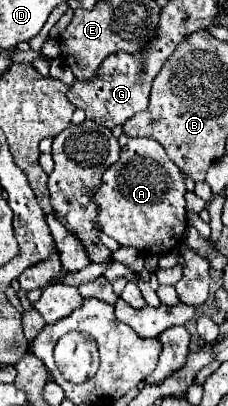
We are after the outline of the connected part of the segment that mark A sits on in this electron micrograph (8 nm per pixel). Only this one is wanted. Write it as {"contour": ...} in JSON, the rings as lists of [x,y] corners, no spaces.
{"contour":[[[130,138],[120,152],[120,160],[106,170],[102,184],[94,190],[92,202],[98,206],[102,230],[120,246],[132,246],[142,254],[160,256],[178,248],[186,232],[184,180],[180,168],[170,162],[156,140]]]}

